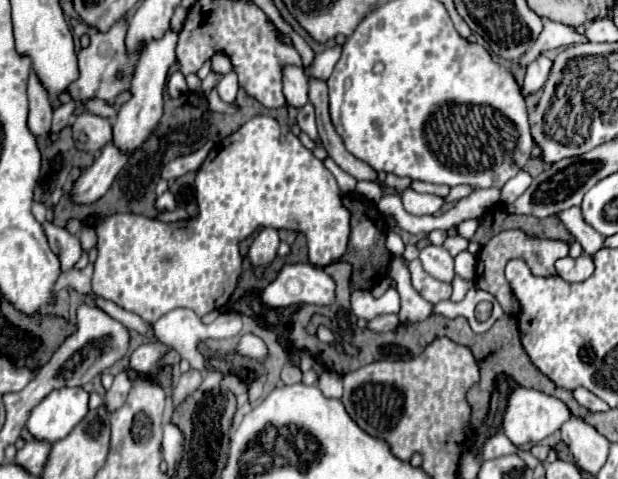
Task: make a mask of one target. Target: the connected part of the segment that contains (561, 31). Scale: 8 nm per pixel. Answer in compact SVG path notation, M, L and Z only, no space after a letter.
M544 20L544 32L534 42L534 50L546 52L552 48L564 48L570 44L586 44L586 42L588 42L588 38L584 34L578 34L570 26L564 26L564 24L552 22L552 20Z

